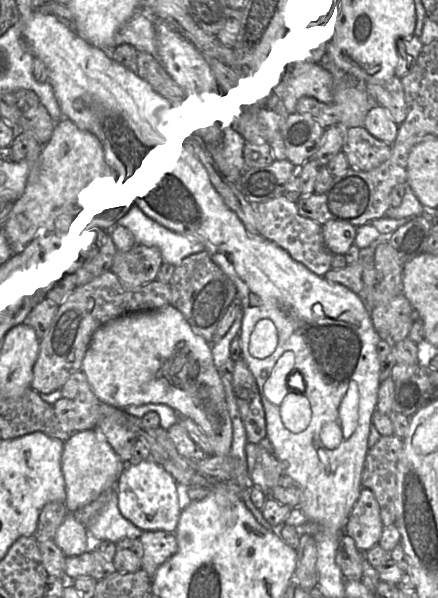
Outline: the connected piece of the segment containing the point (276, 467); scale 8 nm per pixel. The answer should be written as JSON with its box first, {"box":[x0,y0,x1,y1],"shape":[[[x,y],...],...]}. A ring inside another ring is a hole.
{"box":[245,442,285,494],"shape":[[[247,442],[245,454],[249,476],[254,487],[258,487],[265,494],[270,493],[285,474],[282,464],[261,444]]]}

